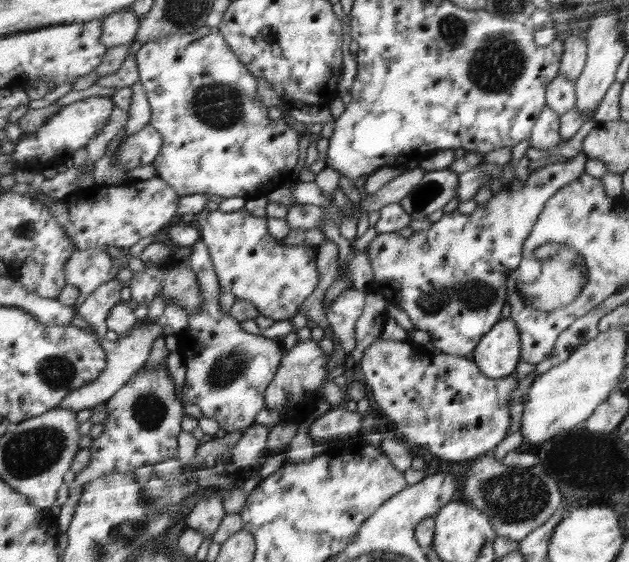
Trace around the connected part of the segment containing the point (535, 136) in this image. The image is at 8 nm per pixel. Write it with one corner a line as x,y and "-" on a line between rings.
546,103
540,117
536,118
534,129
530,134
530,146
536,149
554,149
562,138
559,135
560,115

